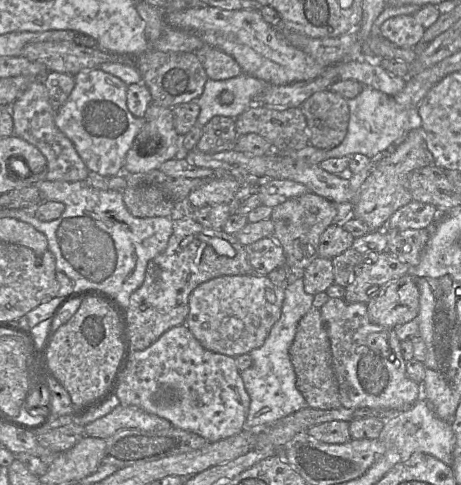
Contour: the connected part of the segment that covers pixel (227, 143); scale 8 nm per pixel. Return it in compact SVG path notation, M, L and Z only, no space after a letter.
M215 116L202 127L202 135L194 149L205 154L236 150L235 119Z

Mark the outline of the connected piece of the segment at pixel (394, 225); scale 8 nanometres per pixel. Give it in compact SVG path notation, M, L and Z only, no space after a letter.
M411 200L391 215L385 229L431 229L441 217L434 205Z

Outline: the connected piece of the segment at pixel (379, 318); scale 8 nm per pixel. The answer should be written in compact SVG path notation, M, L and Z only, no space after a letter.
M408 275L390 282L367 303L369 320L387 328L397 328L419 314L420 292Z

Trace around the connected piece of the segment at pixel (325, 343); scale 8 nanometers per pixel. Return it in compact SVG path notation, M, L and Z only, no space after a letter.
M312 307L300 319L289 349L289 356L296 374L297 388L305 398L306 407L320 410L341 407L338 383L332 365L330 340L320 309Z

